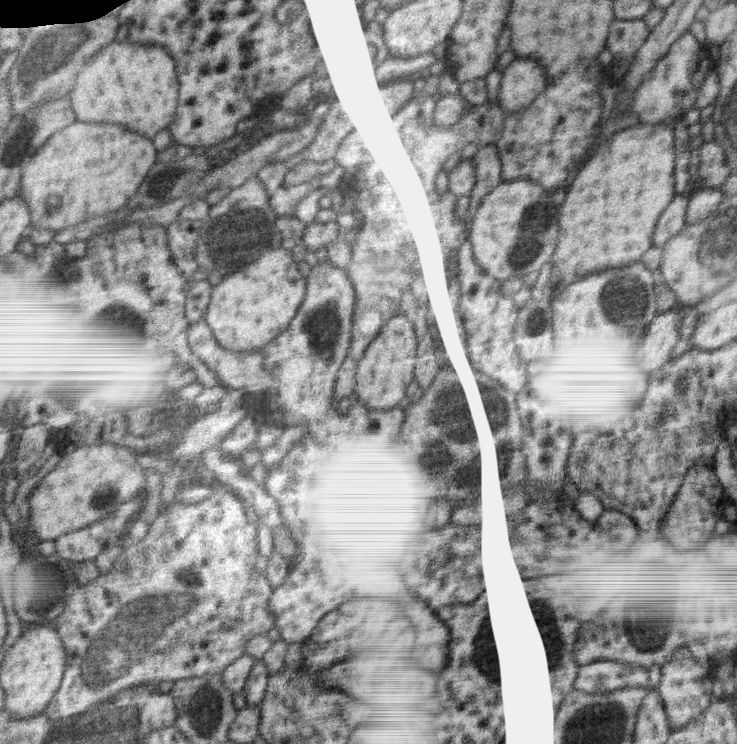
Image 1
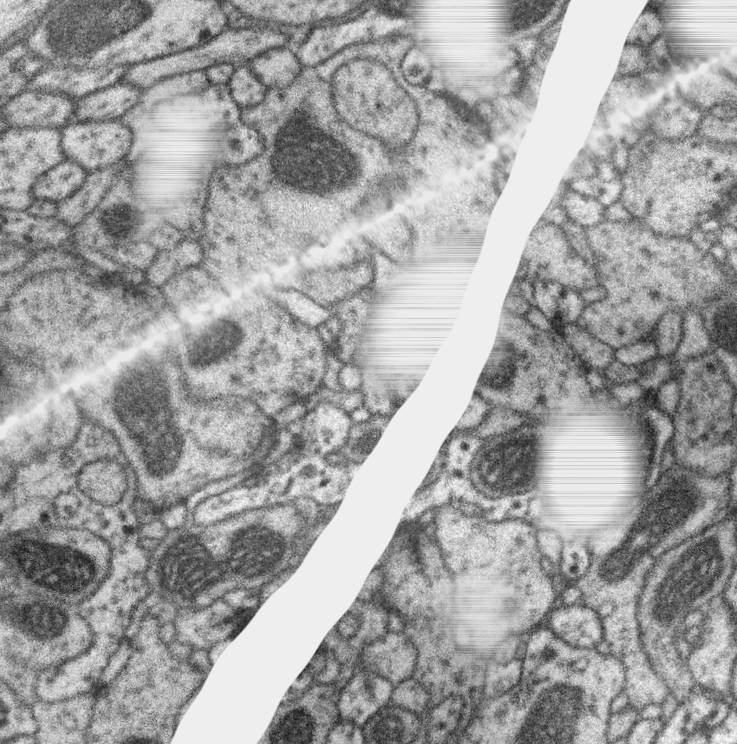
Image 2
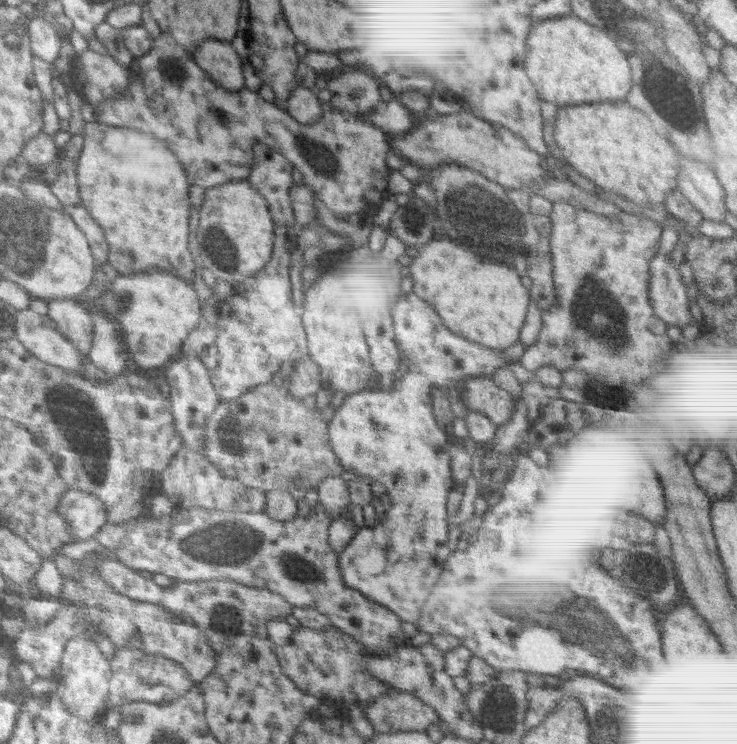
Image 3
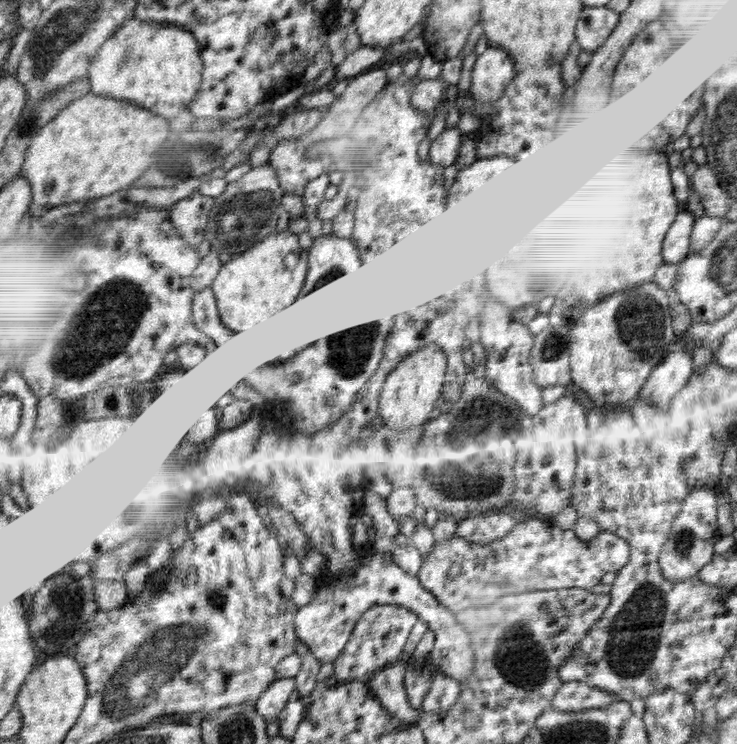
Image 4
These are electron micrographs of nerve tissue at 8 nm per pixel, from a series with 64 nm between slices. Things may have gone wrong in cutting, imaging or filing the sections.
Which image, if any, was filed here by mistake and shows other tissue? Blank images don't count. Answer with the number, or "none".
2

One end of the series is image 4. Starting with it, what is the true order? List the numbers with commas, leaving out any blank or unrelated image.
4, 1, 3

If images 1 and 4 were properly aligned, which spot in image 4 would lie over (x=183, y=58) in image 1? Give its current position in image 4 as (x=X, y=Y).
(x=208, y=34)

